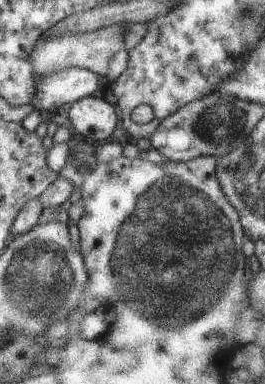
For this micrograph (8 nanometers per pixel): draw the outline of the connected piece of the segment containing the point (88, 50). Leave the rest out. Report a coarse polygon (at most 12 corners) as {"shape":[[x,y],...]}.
{"shape":[[123,27],[47,35],[29,63],[35,86],[71,67],[105,76]]}

